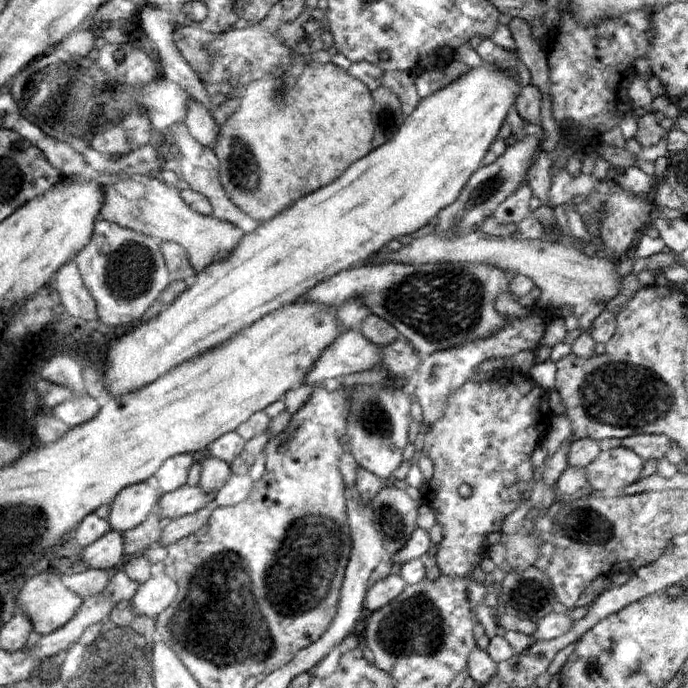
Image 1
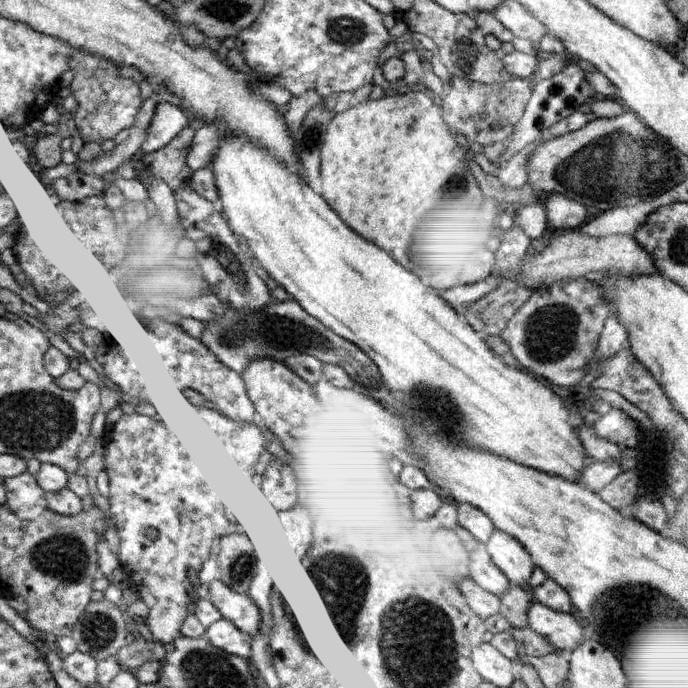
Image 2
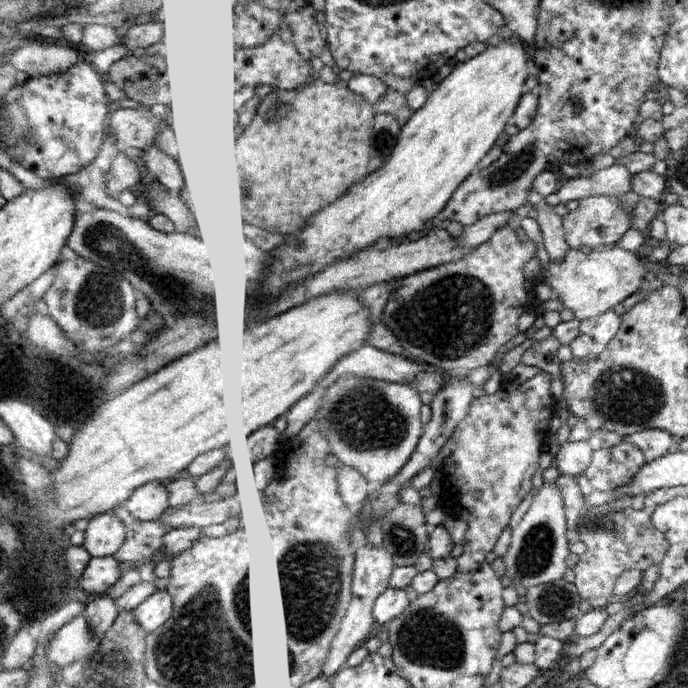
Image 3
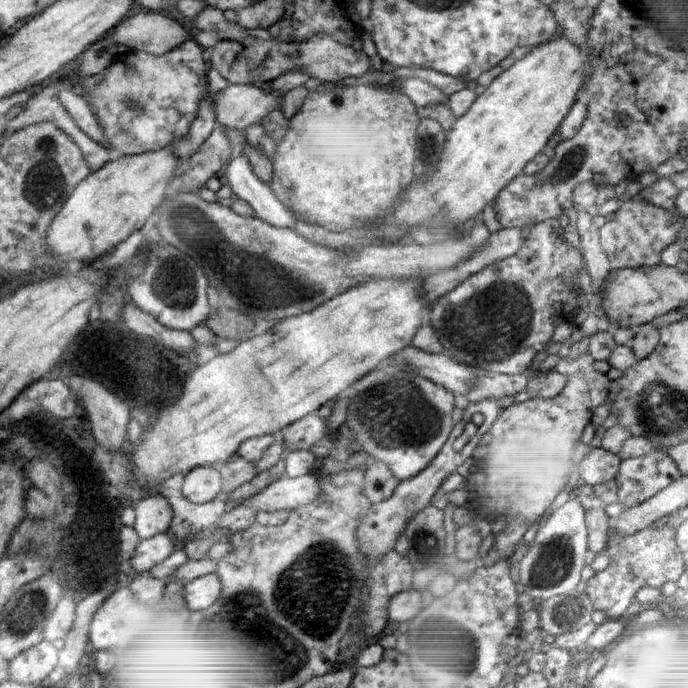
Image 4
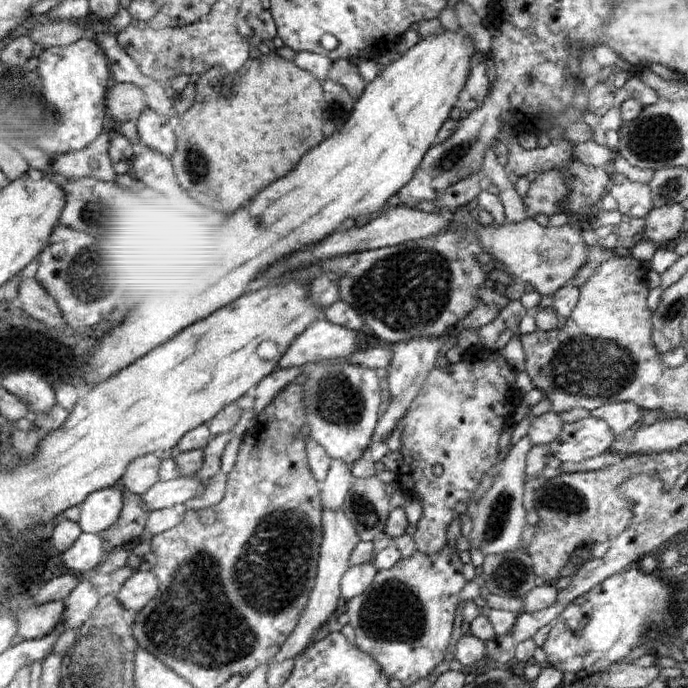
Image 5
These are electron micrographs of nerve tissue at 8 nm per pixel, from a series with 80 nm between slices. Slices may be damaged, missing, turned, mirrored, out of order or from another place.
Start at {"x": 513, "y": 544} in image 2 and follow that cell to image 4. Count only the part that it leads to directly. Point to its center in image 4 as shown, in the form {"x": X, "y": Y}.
{"x": 153, "y": 516}

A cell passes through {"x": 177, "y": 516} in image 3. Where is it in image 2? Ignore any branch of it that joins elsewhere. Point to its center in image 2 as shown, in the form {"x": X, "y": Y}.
{"x": 482, "y": 571}

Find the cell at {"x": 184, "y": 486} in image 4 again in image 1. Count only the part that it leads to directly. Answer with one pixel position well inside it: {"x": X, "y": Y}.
{"x": 173, "y": 475}

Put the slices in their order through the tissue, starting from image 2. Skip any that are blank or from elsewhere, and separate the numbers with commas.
2, 1, 5, 3, 4

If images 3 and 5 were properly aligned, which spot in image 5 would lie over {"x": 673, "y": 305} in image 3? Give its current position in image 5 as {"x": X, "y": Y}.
{"x": 630, "y": 276}

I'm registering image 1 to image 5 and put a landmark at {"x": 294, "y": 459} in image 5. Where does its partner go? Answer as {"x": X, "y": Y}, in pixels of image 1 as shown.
{"x": 323, "y": 469}

